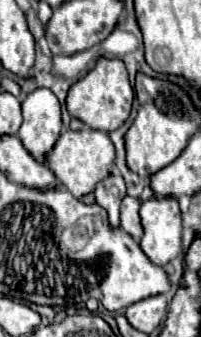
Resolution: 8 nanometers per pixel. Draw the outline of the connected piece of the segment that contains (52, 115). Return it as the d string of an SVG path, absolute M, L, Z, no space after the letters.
M39 88L31 92L23 102L23 124L19 130L19 140L25 150L41 164L47 162L47 154L53 150L61 134L61 106L57 96Z

